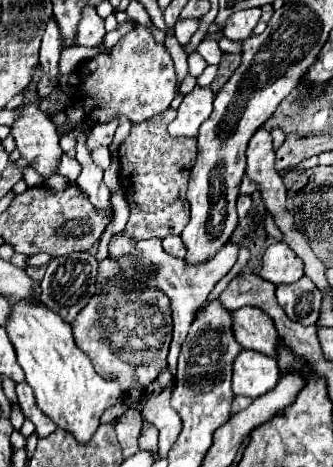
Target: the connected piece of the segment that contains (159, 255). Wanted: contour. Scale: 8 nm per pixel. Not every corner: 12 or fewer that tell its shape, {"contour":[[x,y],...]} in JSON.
{"contour":[[112,235],[108,257],[126,281],[168,293],[168,369],[196,311],[232,269],[238,245],[192,267],[160,239]]}

